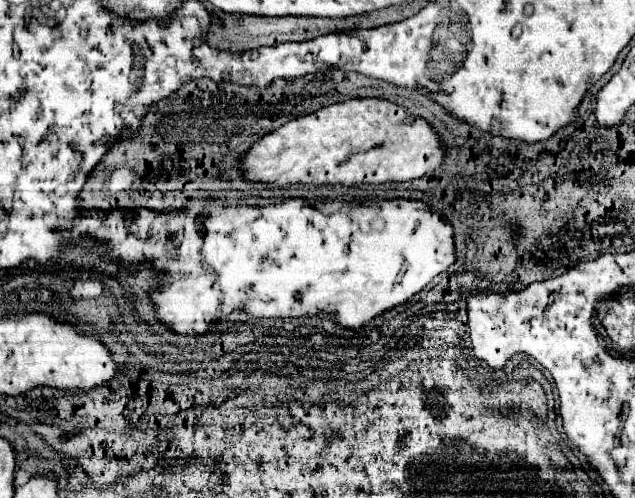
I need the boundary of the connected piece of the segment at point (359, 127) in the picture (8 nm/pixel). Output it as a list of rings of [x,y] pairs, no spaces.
[[[349,99],[289,121],[253,145],[241,163],[249,181],[279,183],[387,183],[411,181],[443,165],[445,145],[435,129],[387,99]]]

